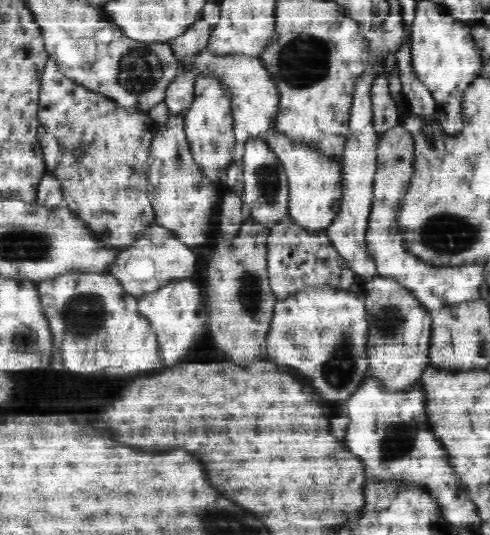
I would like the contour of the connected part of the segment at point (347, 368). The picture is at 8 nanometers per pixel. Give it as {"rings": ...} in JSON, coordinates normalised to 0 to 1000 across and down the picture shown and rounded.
{"rings":[[[653,536],[612,544],[578,561],[567,561],[561,572],[561,593],[545,626],[545,667],[565,682],[586,682],[614,705],[631,708],[635,731],[647,731],[667,750],[700,750],[720,738],[733,721],[751,708],[747,688],[747,634],[751,622],[745,568],[727,551],[686,538]]]}

